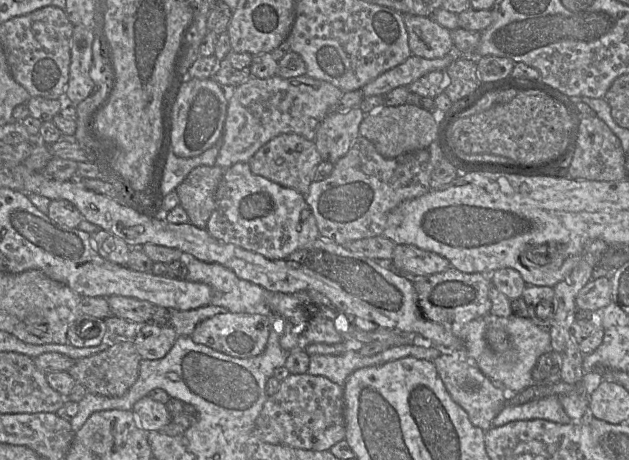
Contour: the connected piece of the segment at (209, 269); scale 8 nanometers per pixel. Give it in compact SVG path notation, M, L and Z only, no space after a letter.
M183 253L179 261L187 266L188 273L186 281L204 283L211 287L212 298L210 305L224 307L230 313L259 314L267 316L272 322L273 320L279 321L281 319L271 311L268 304L269 292L261 286L240 279L233 271L220 264L206 263L187 253Z

